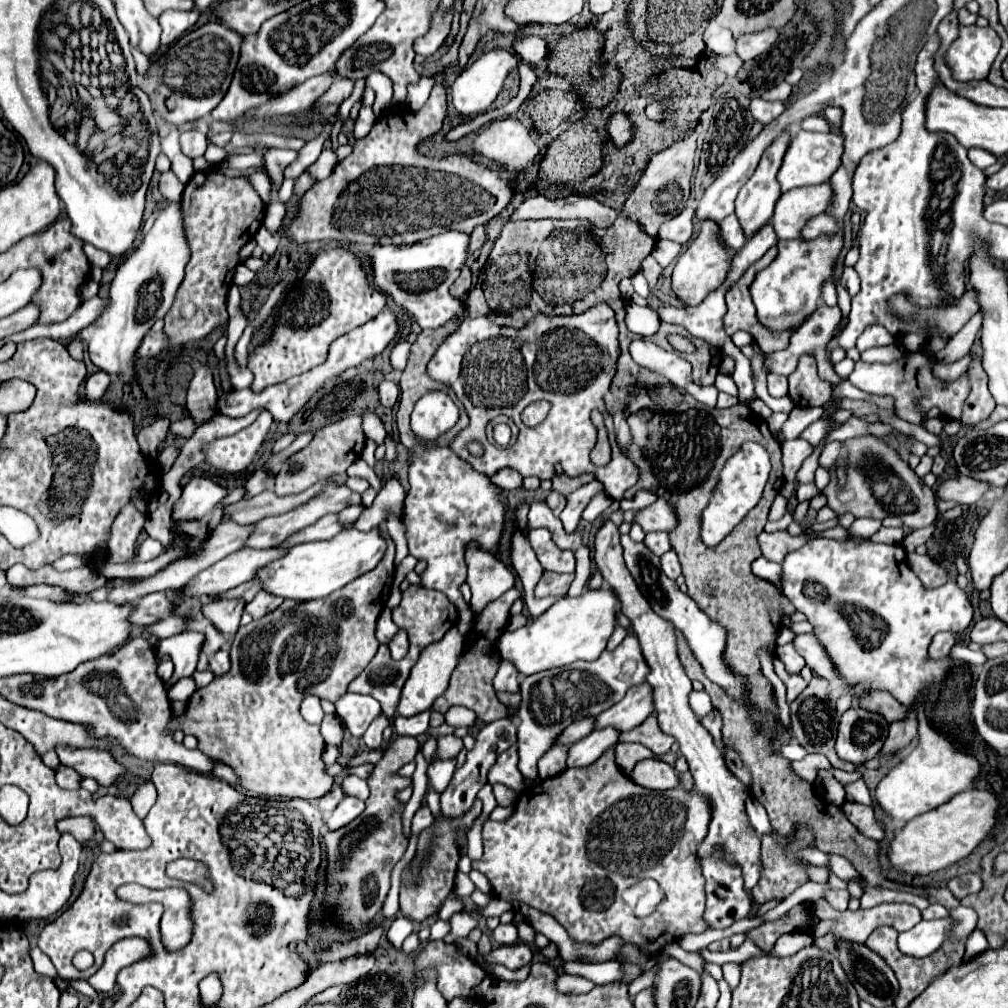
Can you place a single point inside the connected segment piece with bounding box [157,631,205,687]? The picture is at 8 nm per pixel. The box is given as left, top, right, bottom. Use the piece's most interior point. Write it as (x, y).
(184, 649)

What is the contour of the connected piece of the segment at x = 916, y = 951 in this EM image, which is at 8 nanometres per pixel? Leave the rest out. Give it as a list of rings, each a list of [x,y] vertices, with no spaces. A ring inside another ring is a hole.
[[[945,917],[937,921],[921,921],[913,929],[899,933],[897,939],[899,949],[911,957],[927,957],[941,947],[941,943],[949,937],[955,923],[957,921],[953,917]]]

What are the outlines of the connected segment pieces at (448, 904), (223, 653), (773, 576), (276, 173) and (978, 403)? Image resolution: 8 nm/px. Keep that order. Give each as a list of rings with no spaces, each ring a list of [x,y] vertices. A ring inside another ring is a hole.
[[[451,895],[451,897],[443,903],[443,907],[439,909],[439,919],[449,921],[451,915],[455,915],[455,913],[459,913],[459,911],[463,911],[463,901],[461,901],[457,895]]]
[[[223,647],[221,651],[217,651],[211,659],[209,659],[209,671],[219,677],[219,675],[225,675],[229,671],[231,663],[229,663],[229,649]]]
[[[759,557],[753,561],[753,573],[759,575],[761,579],[771,579],[777,587],[779,587],[779,573],[781,573],[781,565],[765,559],[765,557]]]
[[[269,149],[263,159],[265,159],[265,167],[267,167],[267,175],[271,179],[271,201],[277,201],[277,193],[281,189],[283,183],[283,171],[289,163],[293,163],[297,159],[298,152],[291,149]]]
[[[971,361],[969,365],[969,379],[971,379],[971,393],[965,401],[965,409],[963,409],[963,425],[973,425],[979,423],[983,419],[987,419],[993,409],[995,409],[995,399],[991,397],[989,389],[987,389],[987,375],[981,369],[981,361]]]

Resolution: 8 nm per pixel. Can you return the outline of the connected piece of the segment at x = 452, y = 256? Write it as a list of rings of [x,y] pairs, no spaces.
[[[445,231],[415,245],[383,245],[369,251],[369,255],[375,287],[413,313],[421,329],[441,327],[461,313],[461,303],[449,295],[449,287],[461,275],[461,269],[469,259],[469,235],[461,231]]]

